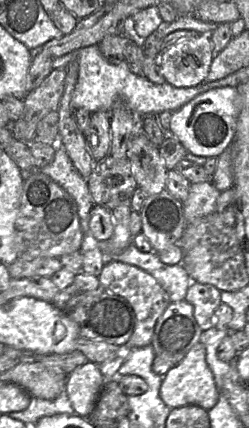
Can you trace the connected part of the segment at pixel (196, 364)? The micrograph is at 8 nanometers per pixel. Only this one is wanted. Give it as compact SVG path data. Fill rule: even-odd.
M202 342L192 348L178 365L163 376L160 387L160 397L171 409L197 406L209 411L218 403L220 395L220 383L207 364L205 344Z

